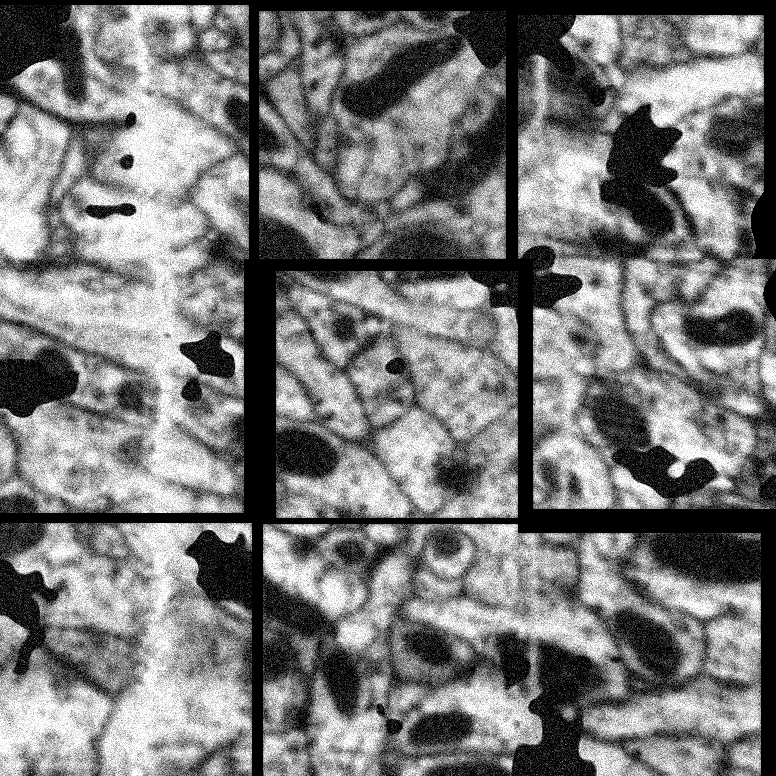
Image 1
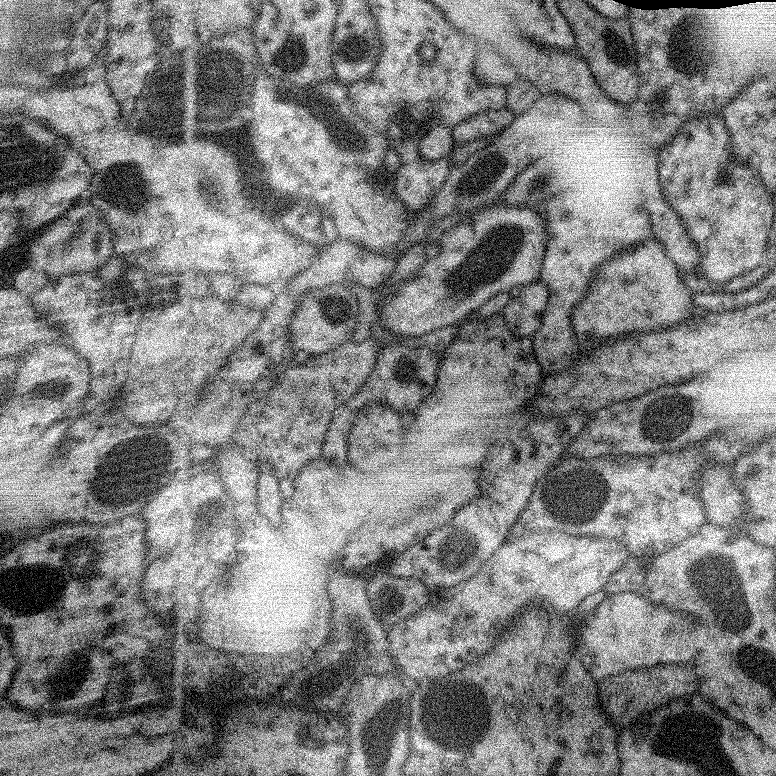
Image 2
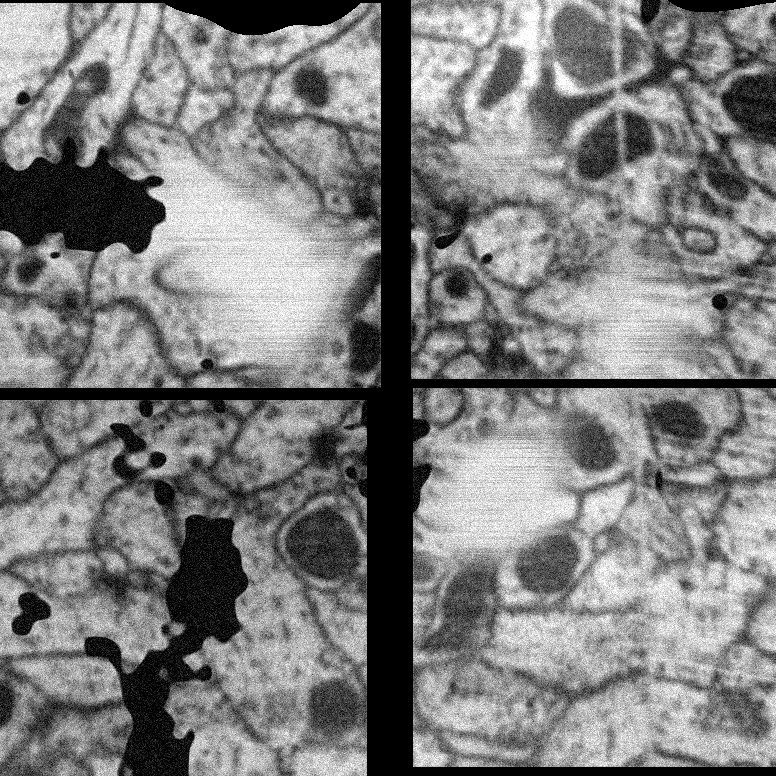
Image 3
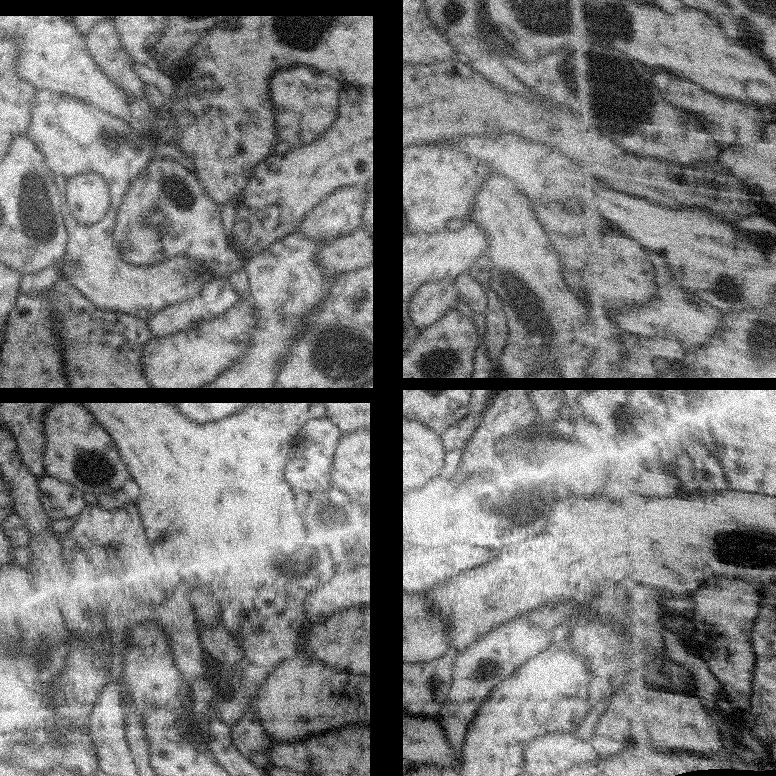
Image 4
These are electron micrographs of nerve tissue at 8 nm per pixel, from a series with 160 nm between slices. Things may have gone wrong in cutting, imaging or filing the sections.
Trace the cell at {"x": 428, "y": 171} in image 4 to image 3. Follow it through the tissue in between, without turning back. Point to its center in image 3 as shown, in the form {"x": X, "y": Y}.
{"x": 513, "y": 244}

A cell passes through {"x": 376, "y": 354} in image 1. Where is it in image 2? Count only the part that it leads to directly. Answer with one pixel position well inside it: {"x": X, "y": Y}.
{"x": 377, "y": 439}

